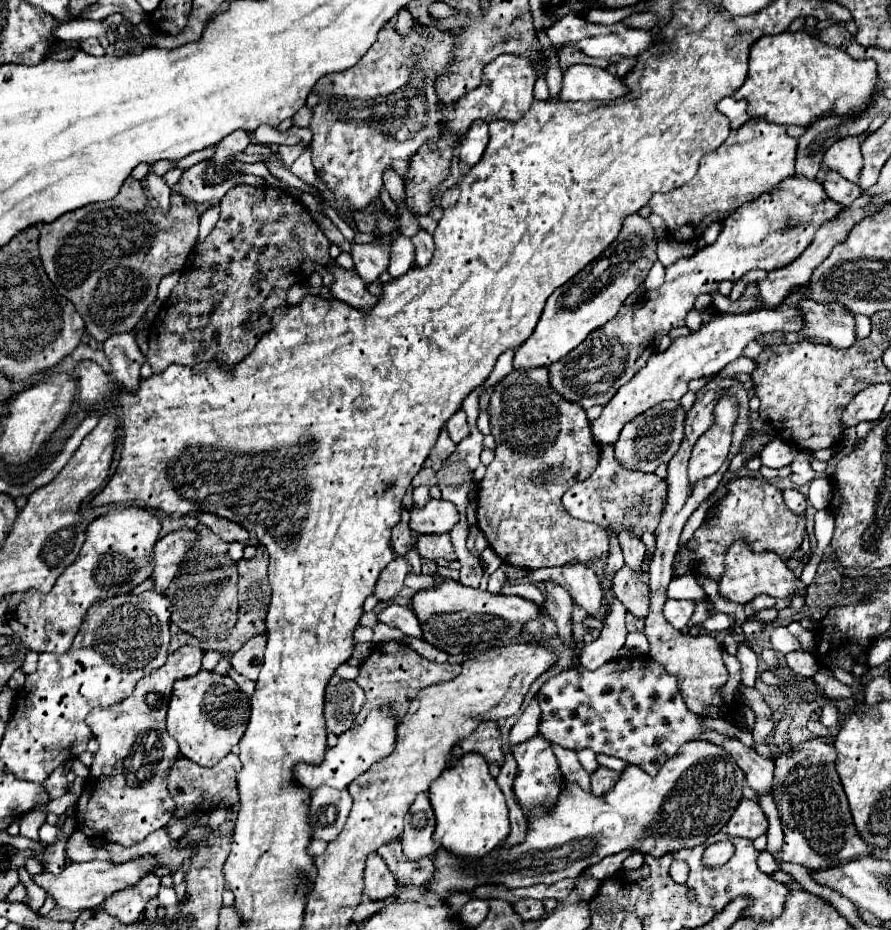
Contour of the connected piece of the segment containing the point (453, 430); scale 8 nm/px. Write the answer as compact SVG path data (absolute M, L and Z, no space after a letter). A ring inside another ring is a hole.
M459 409L449 421L447 421L447 431L451 435L451 439L455 443L463 441L465 437L469 437L469 425L467 425L467 415L463 413L463 409Z

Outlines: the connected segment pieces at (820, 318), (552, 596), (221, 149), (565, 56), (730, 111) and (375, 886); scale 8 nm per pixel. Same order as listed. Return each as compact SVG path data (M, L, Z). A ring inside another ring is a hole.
M803 299L799 303L799 311L803 315L803 329L797 331L799 341L807 339L811 343L831 345L837 349L845 349L855 343L855 319L843 305L819 305L813 299Z
M543 583L547 589L547 599L545 599L545 611L553 617L553 621L557 623L559 629L559 637L563 639L563 643L571 643L573 635L571 635L571 611L573 611L573 601L571 595L557 583Z
M235 131L231 135L227 135L215 149L215 157L211 159L211 165L221 169L223 163L227 163L231 159L233 153L237 151L245 151L245 147L251 143L251 137L247 131Z
M565 45L565 47L557 49L557 59L559 59L561 71L567 71L567 67L577 65L577 63L597 65L597 67L603 67L603 69L607 69L607 67L611 65L607 59L593 59L593 57L587 57L581 49L575 49L575 47L571 47L571 45Z
M725 97L723 101L719 101L717 107L731 121L731 129L739 129L743 123L749 121L747 101L735 101L733 97Z
M371 853L367 857L364 870L365 895L373 899L387 899L397 889L397 879L389 871L387 863L379 853Z

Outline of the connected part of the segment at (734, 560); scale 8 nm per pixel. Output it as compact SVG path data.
M737 541L727 557L725 557L725 565L727 571L719 583L719 595L735 601L735 603L749 603L753 601L757 595L769 595L769 597L777 597L777 599L787 599L791 595L807 595L807 585L801 583L801 579L795 577L793 571L787 569L787 565L771 551L765 553L753 553L749 549L749 545Z

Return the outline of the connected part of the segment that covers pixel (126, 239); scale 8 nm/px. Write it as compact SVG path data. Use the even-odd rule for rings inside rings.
M127 177L115 199L79 207L41 227L39 251L45 273L75 305L95 341L133 331L155 303L159 281L183 269L199 237L201 213L179 193L173 197L169 213L163 213L149 205L141 183Z

